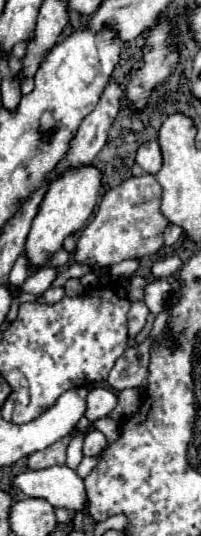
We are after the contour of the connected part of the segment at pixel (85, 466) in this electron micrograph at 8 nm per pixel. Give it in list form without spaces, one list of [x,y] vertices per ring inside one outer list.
[[[102,453],[94,457],[84,457],[79,466],[76,469],[76,473],[82,478],[85,479],[88,474],[97,466]]]

